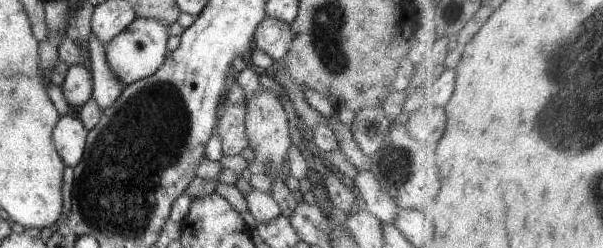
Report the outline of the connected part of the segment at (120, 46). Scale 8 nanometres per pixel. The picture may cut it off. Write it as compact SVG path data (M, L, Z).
M136 18L105 47L106 63L124 86L152 75L166 59L170 25L159 19Z

